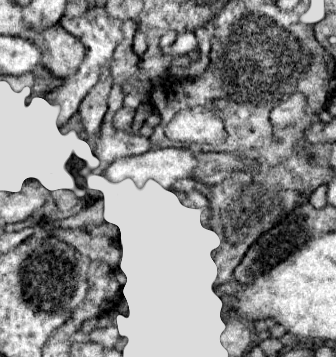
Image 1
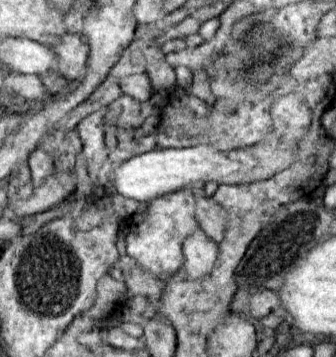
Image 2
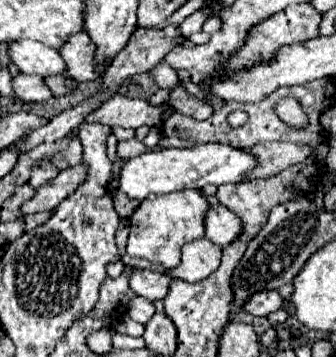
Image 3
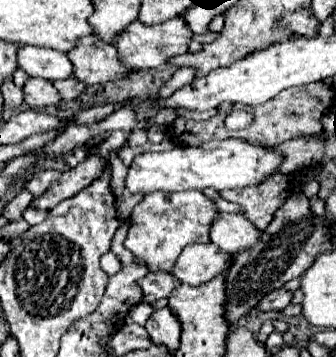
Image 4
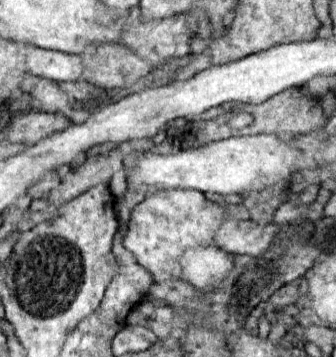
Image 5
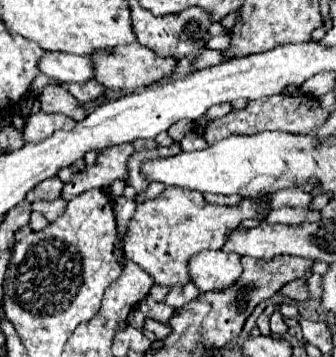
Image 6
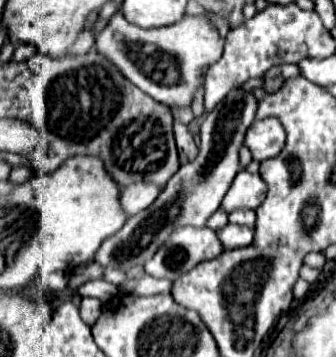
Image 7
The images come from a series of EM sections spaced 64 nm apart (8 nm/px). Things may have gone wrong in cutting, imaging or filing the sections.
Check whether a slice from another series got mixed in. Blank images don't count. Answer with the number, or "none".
7

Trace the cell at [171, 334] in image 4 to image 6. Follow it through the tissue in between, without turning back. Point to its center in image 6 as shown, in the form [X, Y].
[160, 312]

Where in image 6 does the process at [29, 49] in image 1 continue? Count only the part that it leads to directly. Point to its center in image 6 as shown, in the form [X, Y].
[70, 69]

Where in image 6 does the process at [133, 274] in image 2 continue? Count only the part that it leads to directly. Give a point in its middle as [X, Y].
[180, 296]

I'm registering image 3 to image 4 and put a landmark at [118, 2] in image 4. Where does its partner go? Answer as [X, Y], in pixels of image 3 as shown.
[118, 2]

